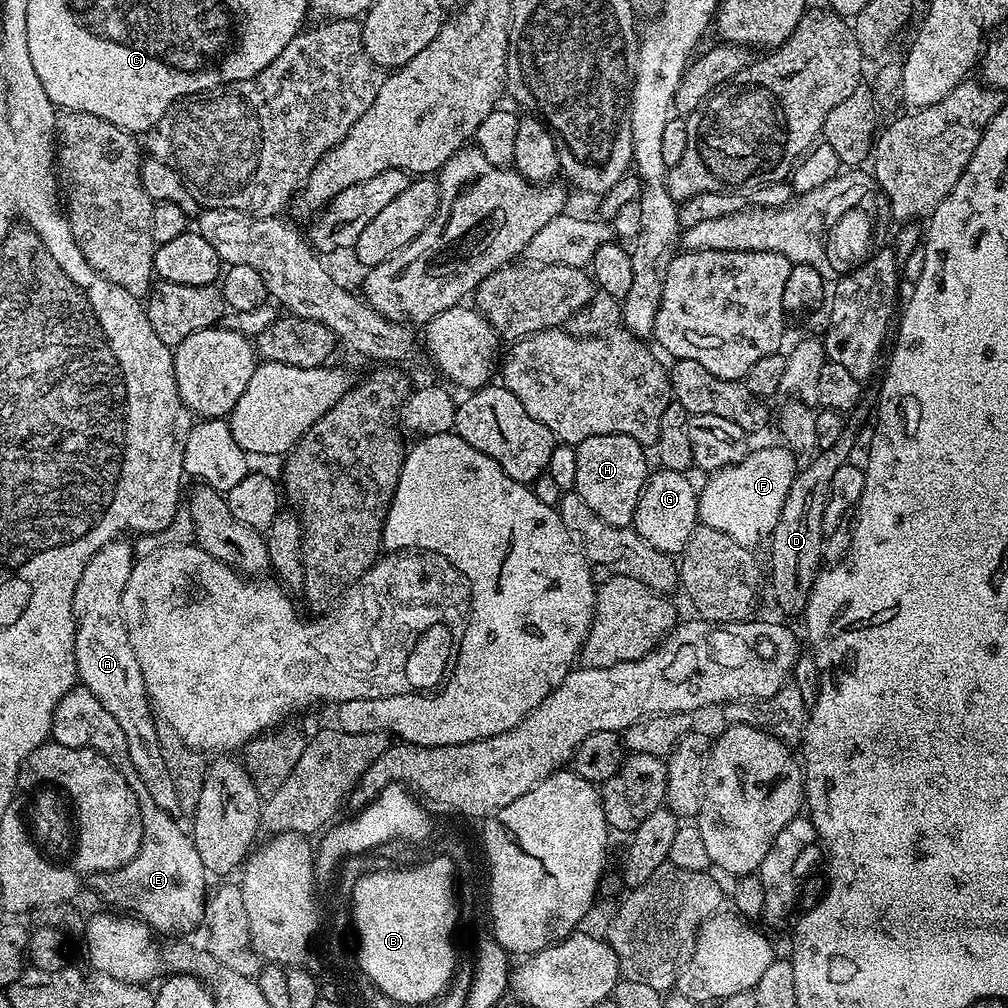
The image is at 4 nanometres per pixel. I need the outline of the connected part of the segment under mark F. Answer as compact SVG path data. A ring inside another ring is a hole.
M785 445L766 446L756 450L751 449L743 459L720 470L715 470L707 477L708 482L699 489L697 500L699 502L699 523L710 526L712 529L721 530L729 534L734 542L744 547L757 547L757 543L771 537L774 526L781 516L782 506L785 504L786 495L798 471L797 455Z

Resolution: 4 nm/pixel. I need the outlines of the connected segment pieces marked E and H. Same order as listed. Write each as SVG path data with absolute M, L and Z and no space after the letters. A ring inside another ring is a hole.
M77 686L67 692L58 702L56 713L52 719L51 739L62 746L71 748L92 748L100 752L124 777L131 786L133 794L140 799L140 817L144 827L144 837L140 843L138 854L126 866L113 872L96 874L91 877L92 888L116 910L135 914L145 924L160 932L188 932L191 928L200 928L204 919L204 905L210 892L209 873L202 866L202 858L198 858L198 850L194 846L191 835L180 829L175 815L160 809L150 798L149 791L138 778L138 773L131 765L128 744L122 726L90 694L90 690Z
M598 434L597 437L586 438L575 445L575 449L578 478L574 491L582 496L582 502L602 522L610 526L629 527L638 506L638 498L650 475L646 466L645 445L626 434Z

